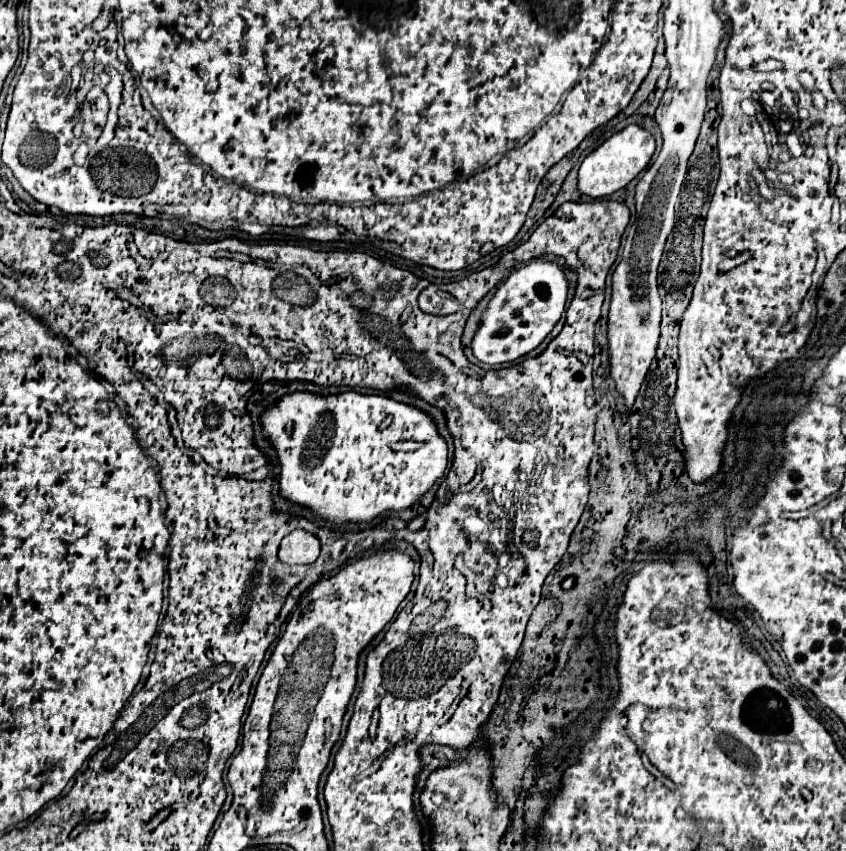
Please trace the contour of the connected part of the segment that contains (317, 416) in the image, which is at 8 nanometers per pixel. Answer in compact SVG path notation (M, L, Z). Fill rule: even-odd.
M295 390L265 406L259 424L263 438L269 440L281 466L279 496L337 526L369 524L377 516L411 508L439 478L443 478L449 462L447 442L439 434L433 416L417 406L395 402L387 396L369 396L353 390L321 396L307 390ZM407 440L413 440L415 446L395 446Z

